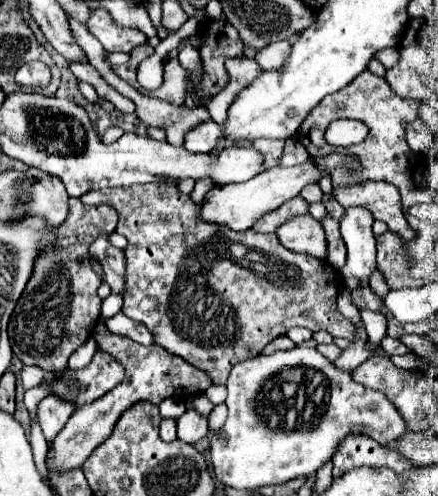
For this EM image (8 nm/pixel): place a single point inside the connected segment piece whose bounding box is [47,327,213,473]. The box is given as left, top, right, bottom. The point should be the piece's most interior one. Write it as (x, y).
(152, 374)

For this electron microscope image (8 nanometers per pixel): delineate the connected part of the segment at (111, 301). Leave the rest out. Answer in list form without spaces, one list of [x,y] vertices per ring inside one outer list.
[[[111,293],[111,295],[103,301],[101,315],[103,315],[105,319],[109,319],[109,317],[113,317],[115,313],[121,311],[121,305],[123,305],[123,297],[121,297],[119,293]]]

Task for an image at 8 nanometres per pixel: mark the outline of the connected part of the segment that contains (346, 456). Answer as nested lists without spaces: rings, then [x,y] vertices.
[[[351,433],[351,437],[339,441],[339,449],[335,449],[333,457],[333,467],[333,475],[343,475],[355,467],[391,467],[395,473],[407,473],[415,465],[399,457],[399,453],[383,449],[377,441],[371,441],[371,437]]]

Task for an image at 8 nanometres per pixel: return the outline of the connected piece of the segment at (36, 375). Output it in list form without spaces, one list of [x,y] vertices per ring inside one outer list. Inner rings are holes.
[[[23,367],[21,369],[21,381],[23,381],[23,387],[25,389],[31,389],[31,387],[37,387],[39,385],[39,381],[43,381],[43,369],[39,369],[39,367]]]

